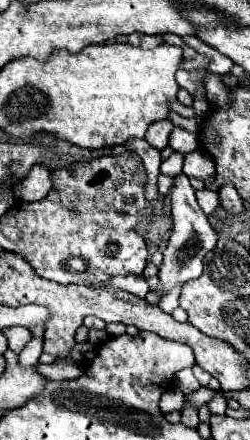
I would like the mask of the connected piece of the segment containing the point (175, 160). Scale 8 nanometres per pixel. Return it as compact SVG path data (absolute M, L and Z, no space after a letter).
M173 151L173 153L171 153L171 157L169 157L169 159L165 159L165 161L161 163L161 171L163 171L163 173L167 173L167 175L177 177L177 175L181 173L181 169L183 169L183 159L185 159L185 153Z

